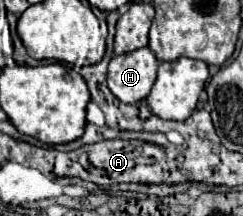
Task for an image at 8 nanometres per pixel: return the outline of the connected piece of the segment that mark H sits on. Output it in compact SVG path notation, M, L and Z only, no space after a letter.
M148 47L118 55L108 65L108 89L122 103L138 103L148 97L156 81L158 59Z

